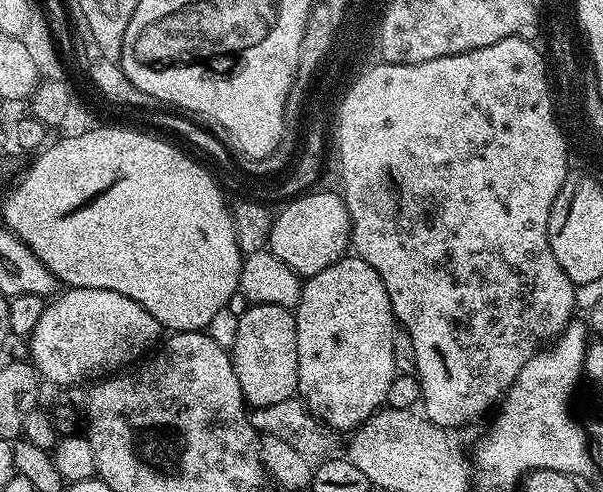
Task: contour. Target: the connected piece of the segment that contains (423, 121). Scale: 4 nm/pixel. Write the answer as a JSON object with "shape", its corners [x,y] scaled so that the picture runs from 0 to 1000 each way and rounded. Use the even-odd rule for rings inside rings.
{"shape":[[[846,77],[837,87],[828,87],[826,96],[803,91],[803,100],[723,116],[701,126],[698,136],[627,138],[587,177],[579,201],[574,201],[567,232],[557,238],[561,323],[567,329],[566,386],[580,435],[585,516],[610,530],[610,539],[630,555],[630,571],[637,571],[637,587],[643,587],[653,646],[683,685],[690,713],[688,750],[693,776],[700,780],[703,827],[706,819],[703,841],[723,864],[741,872],[766,868],[796,850],[813,825],[818,829],[844,795],[862,750],[876,742],[879,728],[902,701],[924,689],[925,679],[954,646],[955,577],[945,569],[942,555],[935,555],[935,547],[929,547],[929,530],[915,522],[915,498],[909,490],[915,417],[939,362],[932,343],[932,283],[925,283],[925,266],[919,266],[919,250],[912,250],[912,217],[905,217],[902,161],[909,154],[909,140],[889,96],[884,85],[869,89]]]}

